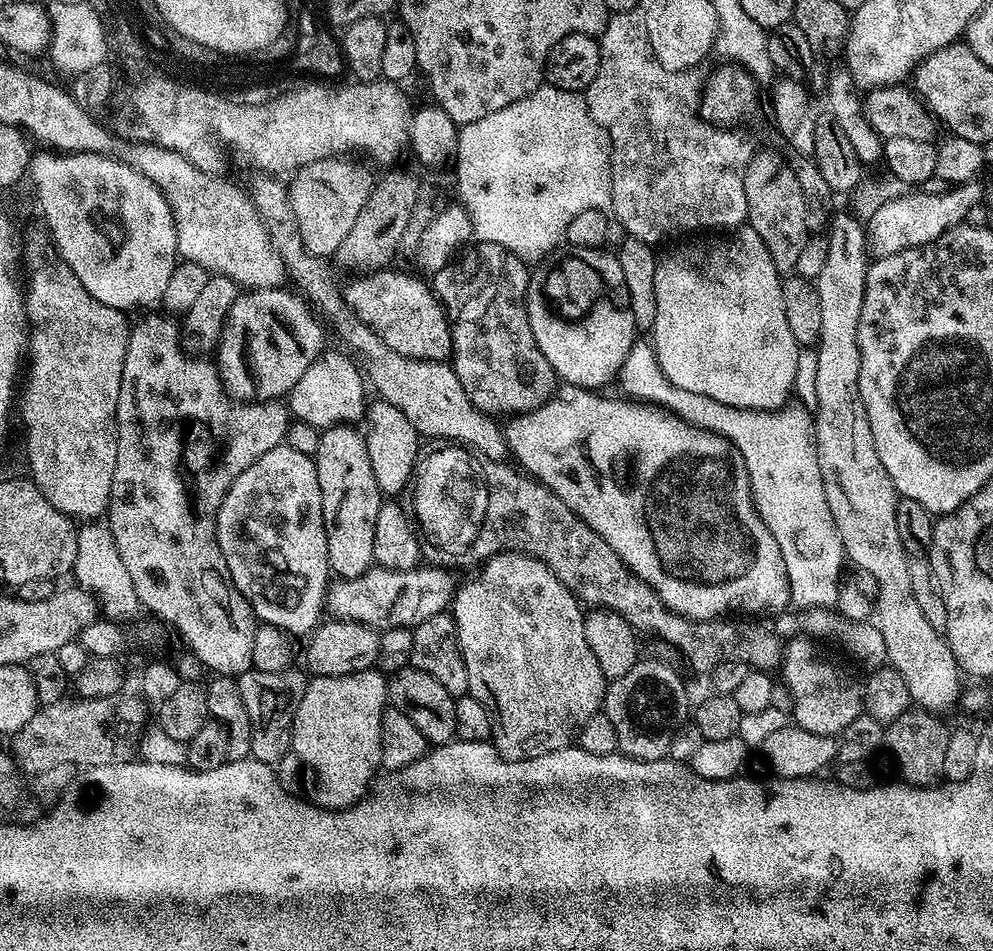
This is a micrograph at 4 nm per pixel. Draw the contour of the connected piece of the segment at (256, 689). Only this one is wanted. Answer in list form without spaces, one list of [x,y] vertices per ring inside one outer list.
[[[296,666],[275,671],[258,670],[253,667],[238,677],[236,685],[238,690],[242,690],[246,714],[250,714],[251,759],[276,766],[285,754],[292,751],[294,714],[298,710],[298,702],[302,702],[302,694],[308,682],[309,677]]]

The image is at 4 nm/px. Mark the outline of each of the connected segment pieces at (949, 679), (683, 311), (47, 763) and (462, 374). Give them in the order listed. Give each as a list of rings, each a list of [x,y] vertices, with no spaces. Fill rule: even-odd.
[[[840,211],[833,215],[830,228],[833,232],[827,237],[826,266],[814,277],[818,303],[822,306],[820,343],[814,348],[817,352],[814,431],[818,470],[822,470],[826,502],[830,502],[830,514],[834,514],[834,526],[838,526],[845,557],[878,582],[874,623],[886,646],[887,663],[902,674],[913,705],[944,714],[947,708],[955,706],[960,696],[962,669],[947,639],[926,622],[914,599],[908,565],[910,556],[898,538],[898,522],[894,518],[898,493],[890,482],[890,474],[886,474],[886,466],[878,459],[878,450],[874,450],[874,434],[860,397],[858,318],[862,314],[870,263],[866,228],[850,213]]]
[[[743,224],[735,229],[728,238],[713,248],[684,248],[681,252],[668,252],[661,255],[656,262],[654,274],[654,298],[656,299],[656,313],[654,326],[650,333],[650,343],[656,353],[656,361],[662,374],[678,390],[690,390],[690,394],[706,394],[706,398],[714,398],[714,402],[722,402],[726,406],[735,408],[753,408],[759,412],[770,412],[785,407],[789,403],[788,395],[796,384],[796,371],[800,368],[801,345],[796,343],[793,332],[786,322],[786,306],[782,302],[782,274],[774,266],[770,258],[770,250],[766,250],[766,242],[758,238],[758,230],[752,225]]]
[[[128,695],[86,696],[75,698],[76,700],[65,698],[53,704],[43,705],[36,711],[34,718],[30,718],[30,722],[26,722],[26,726],[22,726],[22,730],[18,730],[11,737],[11,755],[29,774],[45,772],[51,770],[53,766],[65,762],[75,764],[84,770],[106,766],[107,764],[133,763],[141,751],[140,739],[146,728],[144,726],[144,708],[146,709],[146,704],[139,695],[136,695],[137,697]]]
[[[480,242],[475,246],[477,248],[461,251],[449,264],[442,266],[442,270],[434,273],[430,287],[448,313],[448,323],[452,326],[454,369],[470,402],[487,416],[513,418],[530,413],[547,402],[558,387],[558,377],[550,362],[546,362],[546,354],[542,354],[538,342],[534,342],[530,330],[526,307],[529,265],[500,245]]]

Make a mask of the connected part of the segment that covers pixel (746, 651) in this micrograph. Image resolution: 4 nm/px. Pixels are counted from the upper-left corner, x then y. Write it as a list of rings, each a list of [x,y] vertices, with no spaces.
[[[485,459],[482,464],[482,471],[484,474],[484,481],[488,487],[488,501],[486,502],[486,518],[482,522],[480,527],[480,533],[478,538],[474,538],[476,543],[476,556],[479,556],[481,561],[485,561],[489,556],[495,556],[497,552],[502,551],[515,551],[521,552],[523,556],[533,556],[536,560],[542,561],[542,563],[548,567],[553,574],[563,584],[572,592],[573,596],[577,600],[583,602],[588,606],[599,606],[602,608],[609,608],[611,612],[616,612],[622,618],[626,618],[626,622],[634,629],[643,630],[643,628],[650,628],[652,631],[657,632],[660,636],[665,636],[670,643],[674,644],[680,651],[684,652],[684,656],[688,659],[689,664],[692,666],[693,670],[696,672],[704,672],[704,674],[711,673],[713,668],[717,668],[720,663],[725,660],[726,662],[744,662],[748,665],[749,669],[752,670],[773,670],[772,668],[779,669],[781,667],[782,661],[784,659],[785,645],[780,644],[780,640],[771,632],[768,628],[763,628],[760,624],[735,624],[735,619],[724,618],[724,619],[714,619],[714,620],[687,620],[685,616],[680,616],[677,612],[672,612],[669,608],[663,604],[663,602],[658,598],[652,587],[646,582],[642,582],[642,578],[638,578],[629,570],[624,563],[618,558],[618,554],[614,554],[614,550],[610,550],[610,546],[606,546],[606,542],[598,534],[594,534],[594,530],[590,530],[590,526],[586,526],[586,522],[582,522],[577,516],[573,514],[570,510],[570,506],[566,506],[566,502],[562,502],[562,498],[558,498],[553,494],[552,489],[546,487],[546,485],[540,483],[539,480],[528,475],[527,472],[521,470],[519,467],[513,466],[511,468],[508,462],[504,460],[500,461],[490,461]]]

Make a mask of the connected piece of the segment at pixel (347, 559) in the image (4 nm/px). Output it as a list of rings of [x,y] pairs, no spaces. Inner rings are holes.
[[[340,423],[323,429],[318,450],[314,453],[318,490],[322,494],[328,566],[337,577],[345,579],[358,577],[373,567],[374,522],[378,522],[382,503],[382,493],[370,466],[368,441],[352,428],[355,427]]]

